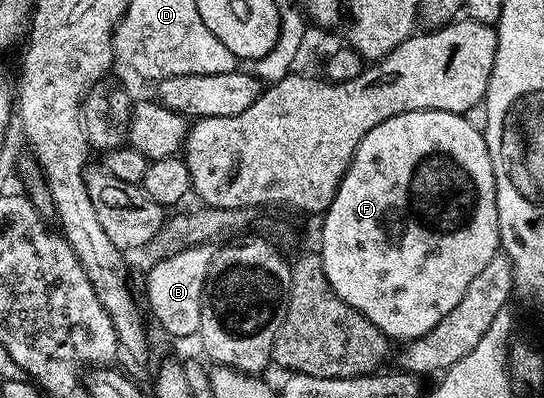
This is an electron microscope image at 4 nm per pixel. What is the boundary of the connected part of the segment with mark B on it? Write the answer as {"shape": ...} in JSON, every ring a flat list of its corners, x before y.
{"shape":[[211,246,187,247,173,255,165,255,155,260,156,264,144,279,144,295,160,327,176,339,188,339,197,334,202,317,202,293,214,251]]}

